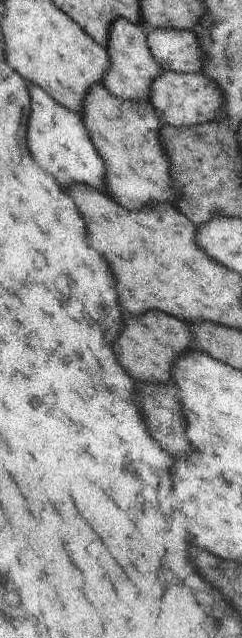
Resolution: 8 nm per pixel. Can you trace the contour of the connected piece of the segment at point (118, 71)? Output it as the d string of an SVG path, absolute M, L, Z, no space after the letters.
M124 18L113 19L107 27L107 44L109 66L101 75L100 83L108 93L124 101L139 102L149 99L149 85L153 77L161 71L161 67L154 61L146 39L146 28L133 24Z

